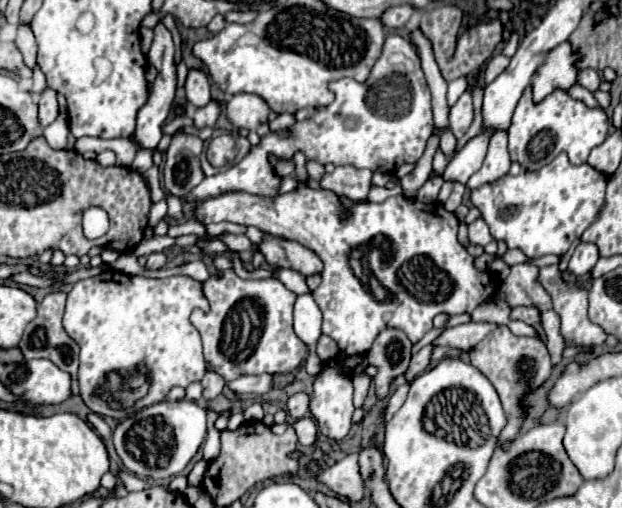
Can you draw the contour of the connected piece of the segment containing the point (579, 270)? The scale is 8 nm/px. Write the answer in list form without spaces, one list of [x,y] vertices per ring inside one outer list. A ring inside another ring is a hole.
[[[580,242],[570,258],[570,264],[568,264],[568,274],[572,276],[584,276],[592,270],[592,266],[596,264],[598,260],[598,248],[594,244],[584,244]]]

